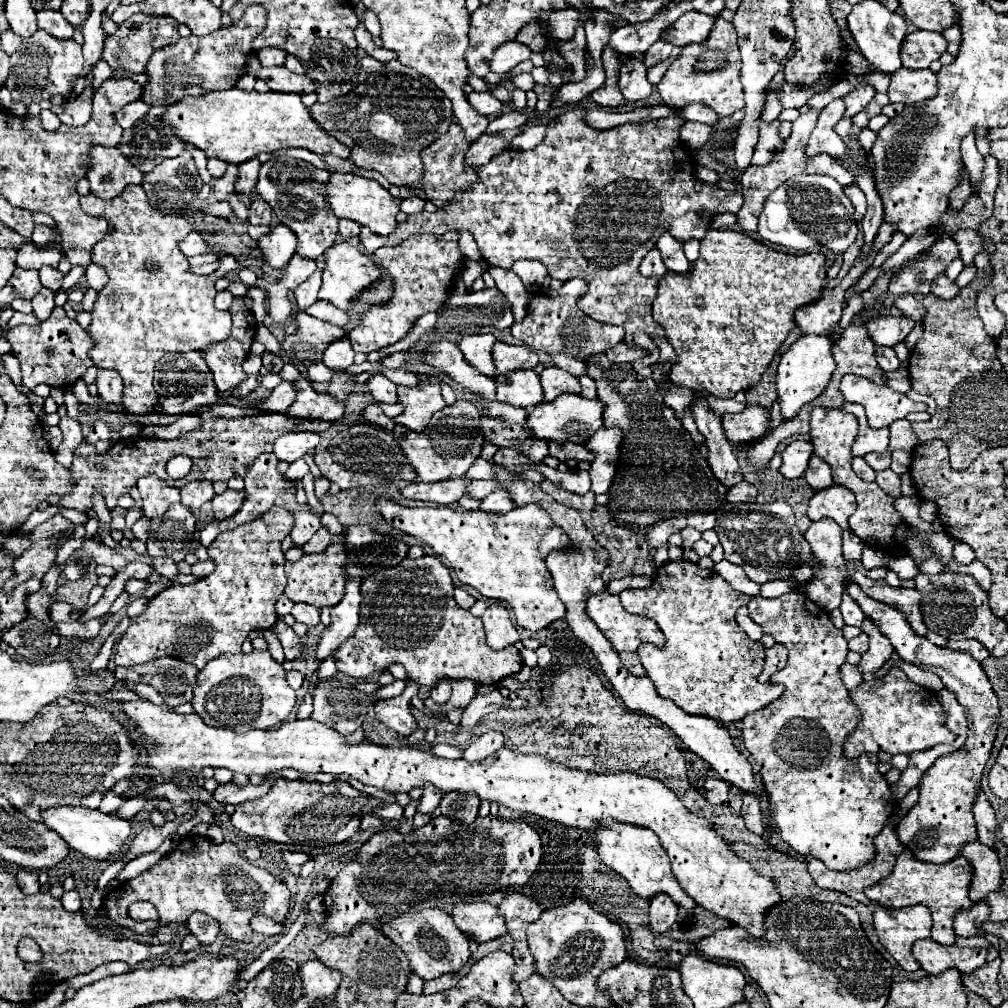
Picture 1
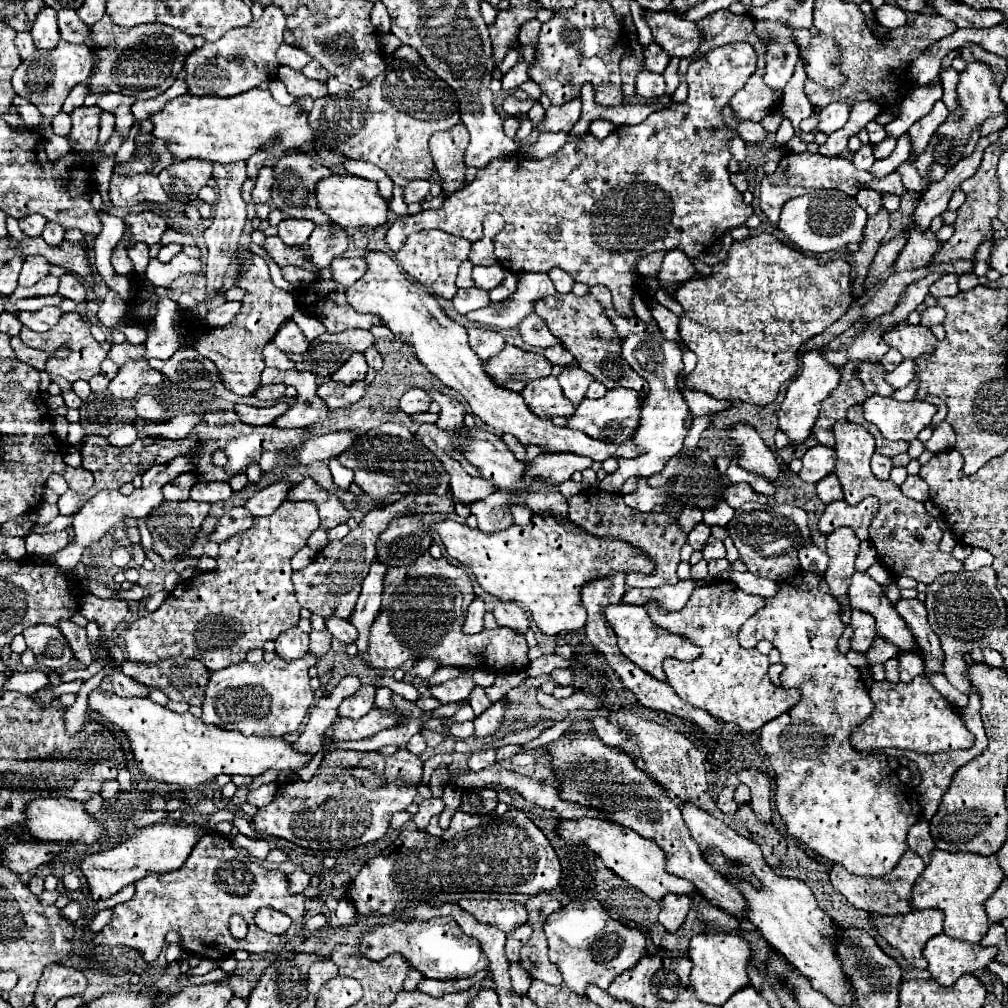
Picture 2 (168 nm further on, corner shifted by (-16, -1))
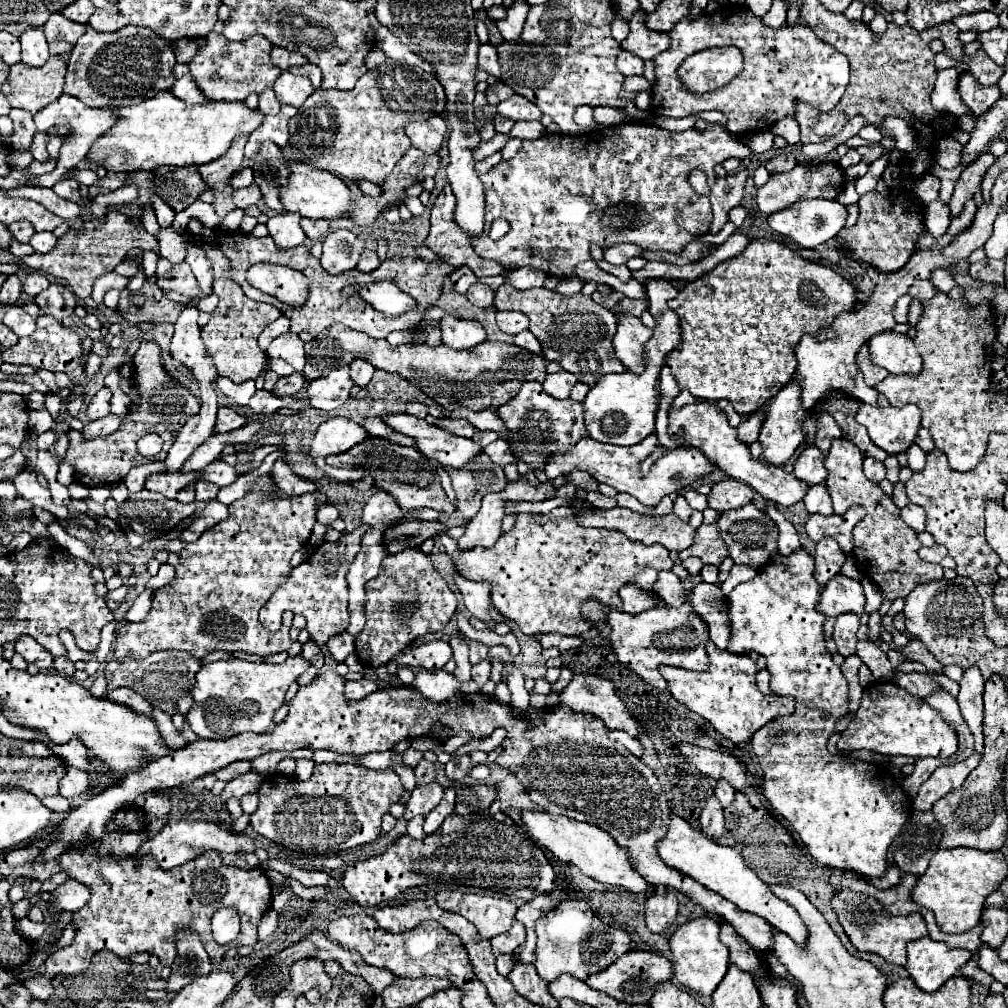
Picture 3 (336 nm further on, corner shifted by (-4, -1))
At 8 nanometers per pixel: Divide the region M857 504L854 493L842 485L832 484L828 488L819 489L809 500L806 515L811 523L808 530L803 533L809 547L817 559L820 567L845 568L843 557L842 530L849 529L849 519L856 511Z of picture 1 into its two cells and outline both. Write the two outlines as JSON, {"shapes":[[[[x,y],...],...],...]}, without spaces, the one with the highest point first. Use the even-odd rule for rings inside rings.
{"shapes":[[[[832,484],[814,492],[805,513],[811,522],[829,517],[844,530],[849,529],[849,519],[856,508],[854,493],[842,485]]],[[[829,517],[811,522],[803,533],[820,567],[845,568],[841,534],[841,527]]]]}

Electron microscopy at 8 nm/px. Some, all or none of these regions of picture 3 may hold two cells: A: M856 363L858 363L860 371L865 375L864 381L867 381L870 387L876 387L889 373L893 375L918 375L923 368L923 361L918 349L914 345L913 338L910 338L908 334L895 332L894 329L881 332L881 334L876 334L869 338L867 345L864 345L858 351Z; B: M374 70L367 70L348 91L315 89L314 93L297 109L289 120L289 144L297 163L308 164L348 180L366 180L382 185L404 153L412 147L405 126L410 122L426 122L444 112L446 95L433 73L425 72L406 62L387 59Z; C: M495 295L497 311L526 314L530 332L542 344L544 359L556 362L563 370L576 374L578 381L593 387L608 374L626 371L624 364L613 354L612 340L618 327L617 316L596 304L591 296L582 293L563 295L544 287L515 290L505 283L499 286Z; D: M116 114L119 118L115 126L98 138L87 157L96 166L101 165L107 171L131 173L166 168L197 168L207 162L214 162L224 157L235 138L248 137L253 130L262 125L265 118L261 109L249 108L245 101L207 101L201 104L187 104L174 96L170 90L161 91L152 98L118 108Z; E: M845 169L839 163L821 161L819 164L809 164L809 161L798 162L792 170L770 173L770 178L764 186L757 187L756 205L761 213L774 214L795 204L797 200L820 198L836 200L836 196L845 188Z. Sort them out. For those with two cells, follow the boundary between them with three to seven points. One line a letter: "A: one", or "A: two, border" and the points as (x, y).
A: two, border (867, 344), (871, 359), (888, 373)
B: one
C: one
D: one
E: one

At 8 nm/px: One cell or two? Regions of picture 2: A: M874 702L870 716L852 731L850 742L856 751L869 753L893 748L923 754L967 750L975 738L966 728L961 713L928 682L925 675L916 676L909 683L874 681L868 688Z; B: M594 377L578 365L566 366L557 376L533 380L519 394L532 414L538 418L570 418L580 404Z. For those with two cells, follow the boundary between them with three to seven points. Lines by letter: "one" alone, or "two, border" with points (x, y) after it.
A: one
B: two, border (557, 378), (563, 395), (575, 405)

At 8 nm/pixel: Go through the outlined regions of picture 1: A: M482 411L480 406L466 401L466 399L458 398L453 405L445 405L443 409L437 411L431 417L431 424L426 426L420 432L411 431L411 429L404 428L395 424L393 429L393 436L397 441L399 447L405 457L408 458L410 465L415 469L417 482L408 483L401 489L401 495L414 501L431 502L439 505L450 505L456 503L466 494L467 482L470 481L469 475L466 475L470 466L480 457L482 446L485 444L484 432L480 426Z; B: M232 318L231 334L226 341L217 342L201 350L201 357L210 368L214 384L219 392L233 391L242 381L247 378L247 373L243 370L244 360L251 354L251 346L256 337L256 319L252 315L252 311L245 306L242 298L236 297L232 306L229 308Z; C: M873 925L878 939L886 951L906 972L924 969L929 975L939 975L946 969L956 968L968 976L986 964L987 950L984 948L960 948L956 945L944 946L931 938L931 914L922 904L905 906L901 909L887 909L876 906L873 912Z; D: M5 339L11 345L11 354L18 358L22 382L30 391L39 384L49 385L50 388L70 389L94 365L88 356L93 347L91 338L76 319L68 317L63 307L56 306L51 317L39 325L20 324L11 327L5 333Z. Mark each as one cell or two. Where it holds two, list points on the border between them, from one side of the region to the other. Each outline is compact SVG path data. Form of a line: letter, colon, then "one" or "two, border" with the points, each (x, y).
A: two, border (465, 474), (436, 482), (418, 481)
B: one
C: two, border (930, 938), (918, 939), (911, 948), (912, 955), (921, 967)
D: one

